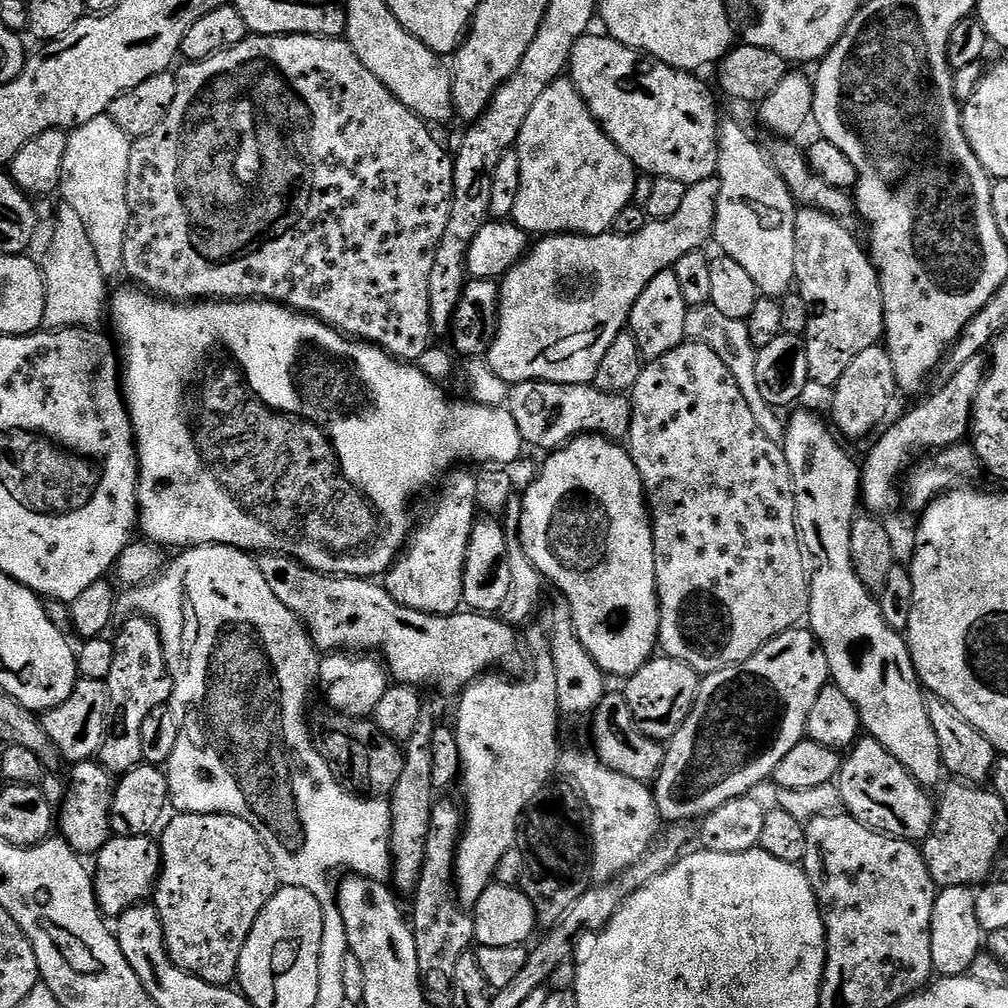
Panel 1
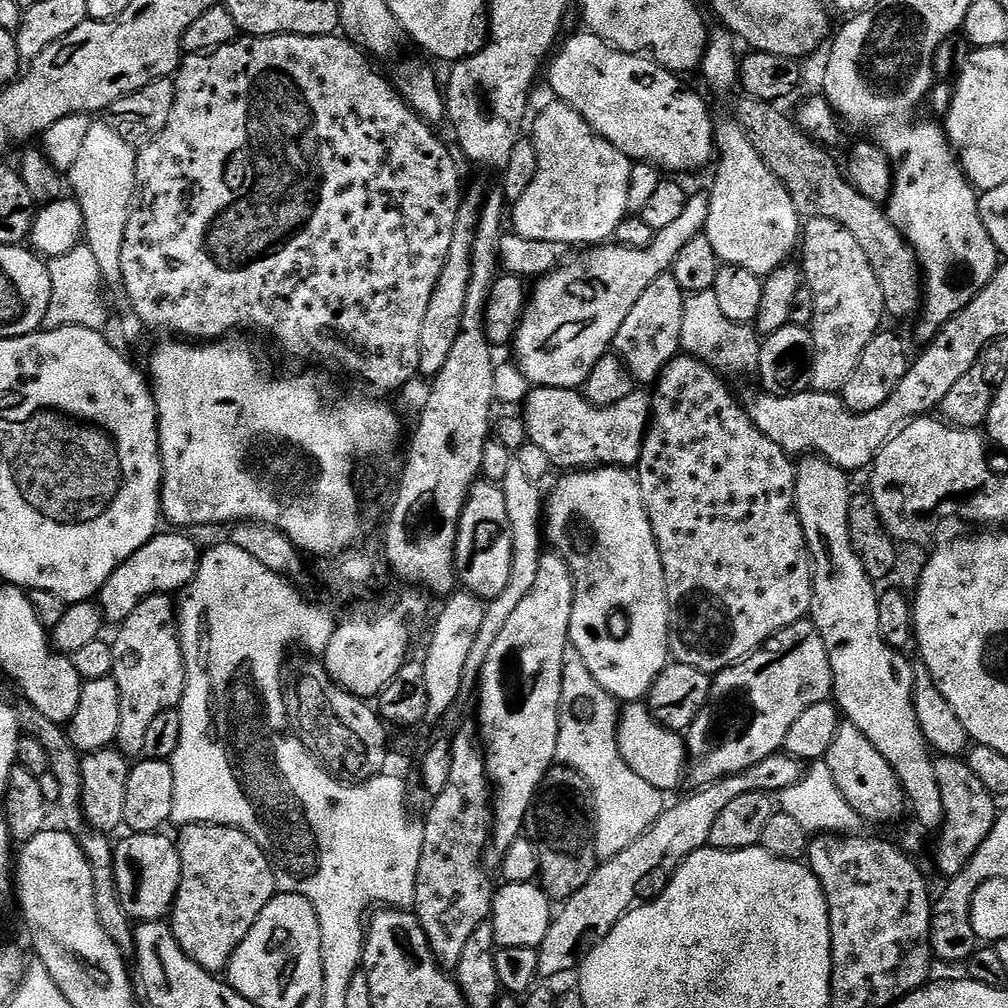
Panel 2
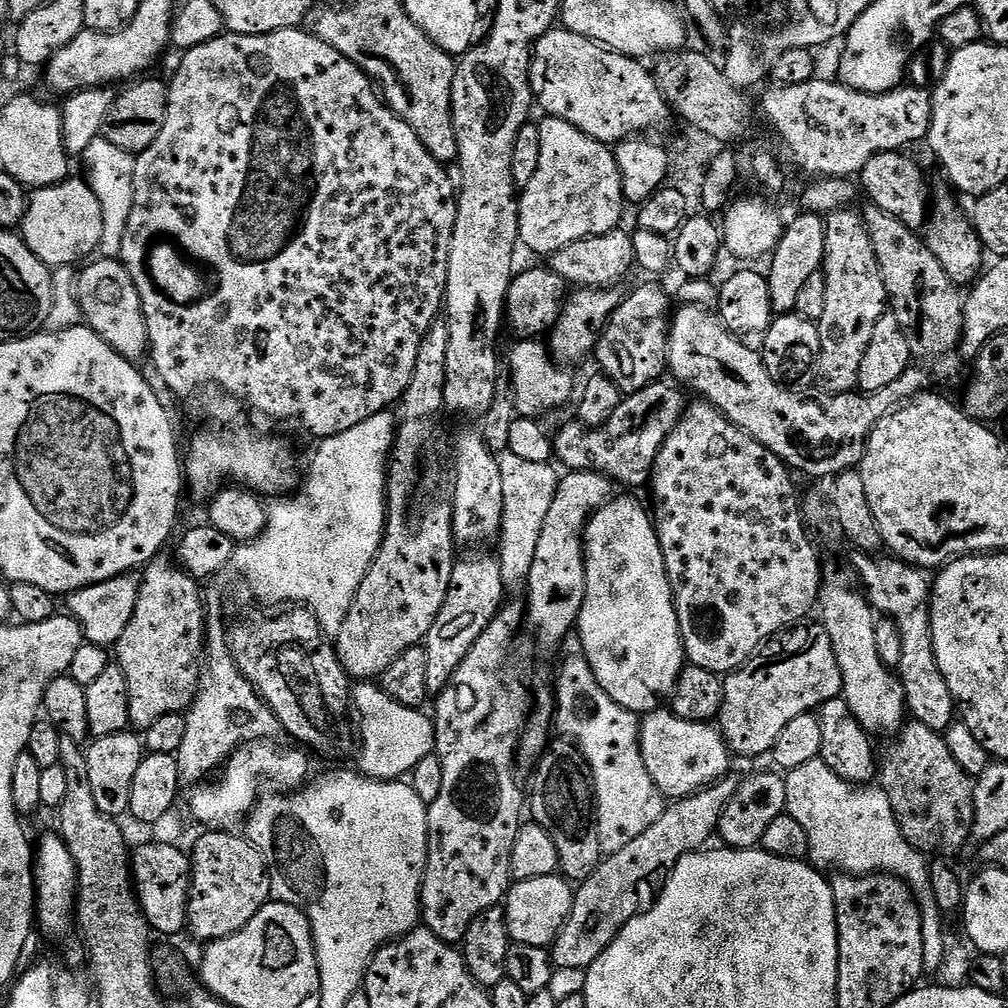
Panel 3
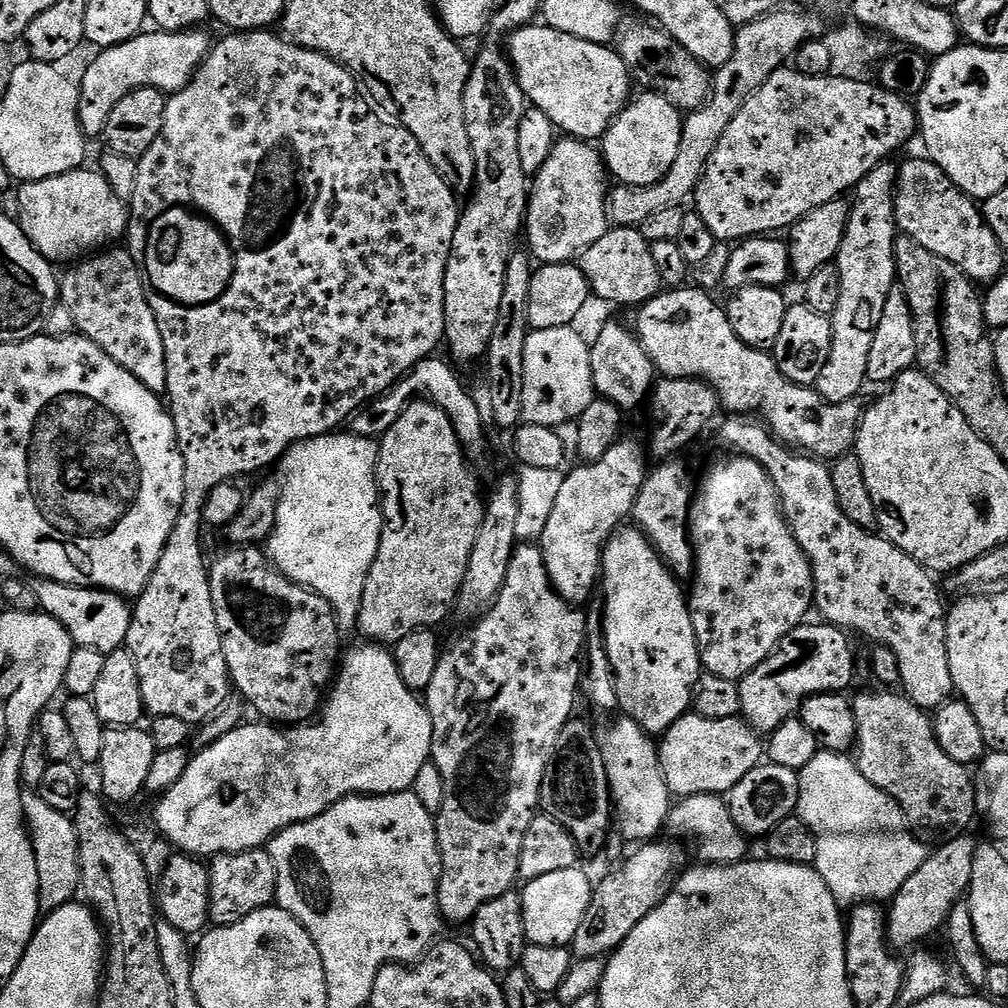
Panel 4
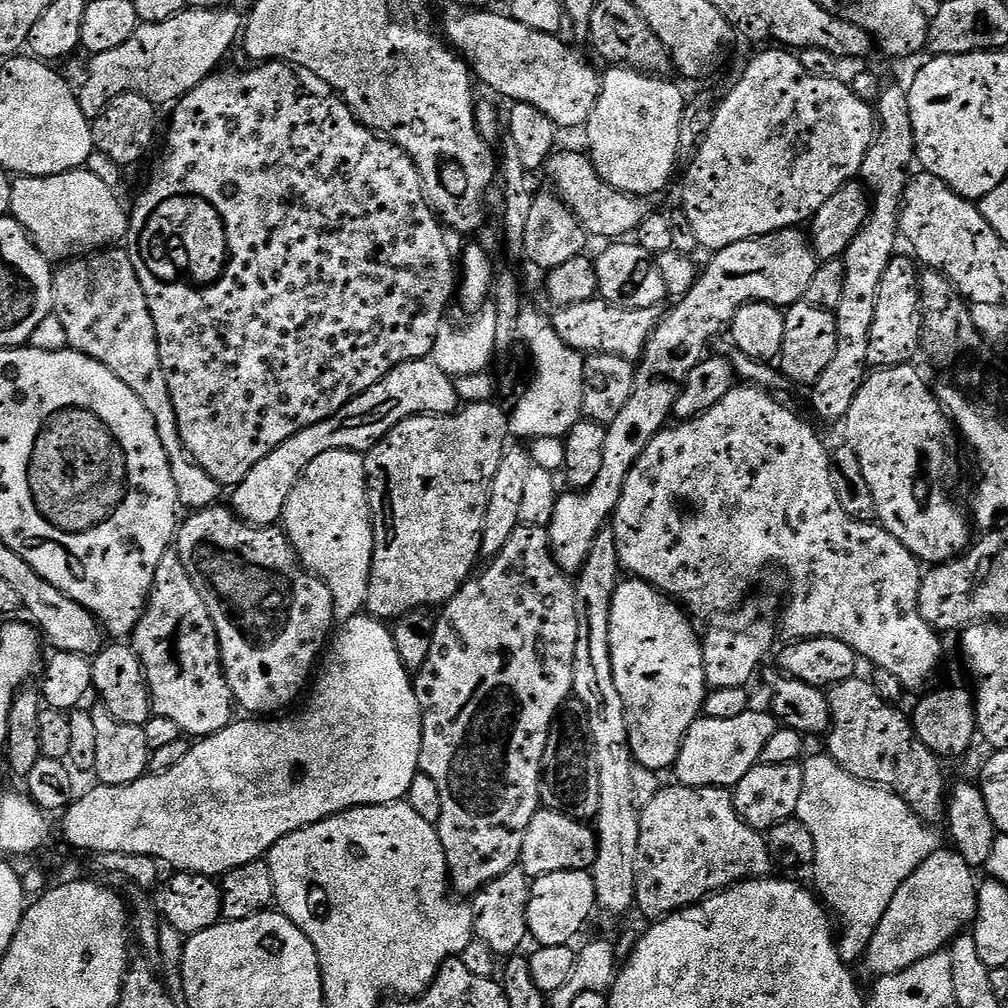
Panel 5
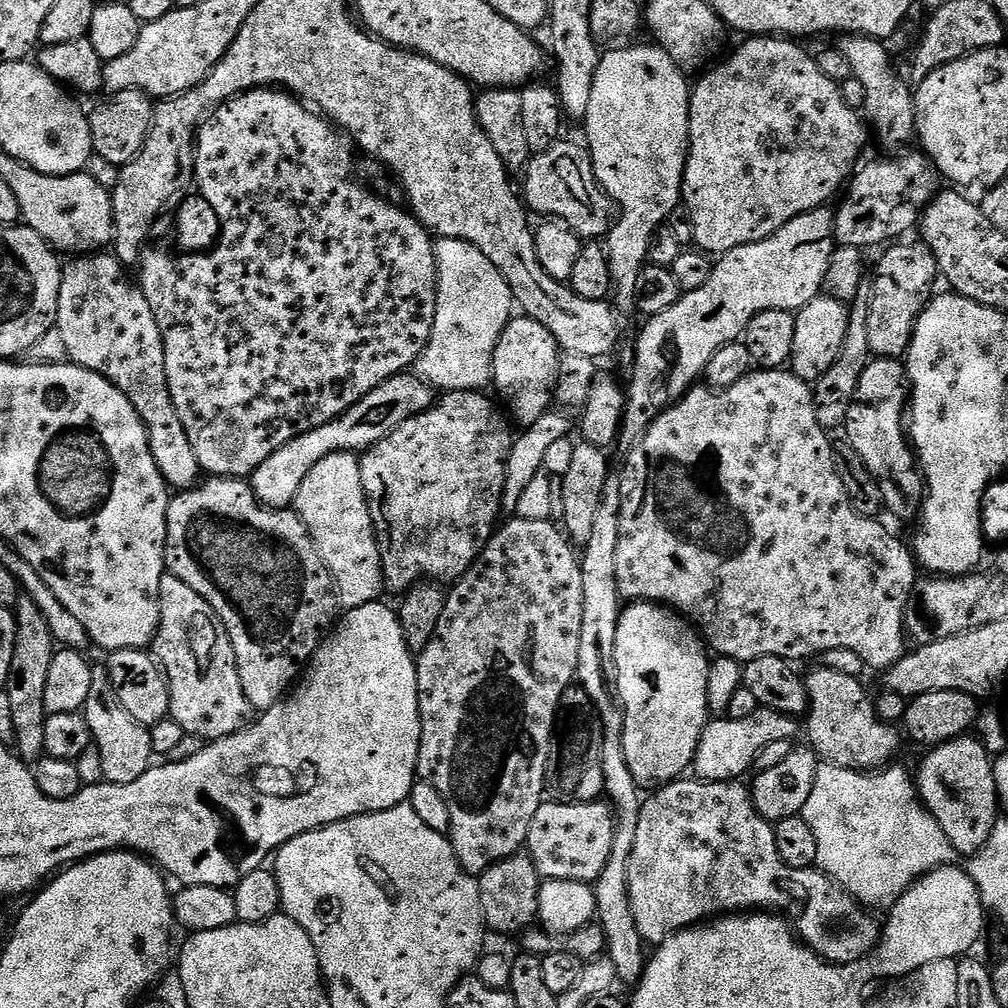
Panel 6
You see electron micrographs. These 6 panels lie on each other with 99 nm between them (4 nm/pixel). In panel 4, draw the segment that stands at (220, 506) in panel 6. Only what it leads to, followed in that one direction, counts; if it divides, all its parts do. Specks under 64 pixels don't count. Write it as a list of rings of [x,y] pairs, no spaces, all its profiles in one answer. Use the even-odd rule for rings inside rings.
[[[235,546],[229,552],[224,552],[216,561],[211,561],[208,570],[208,581],[210,582],[210,598],[214,598],[214,614],[216,615],[216,625],[220,631],[220,641],[222,642],[222,654],[226,658],[228,667],[228,679],[231,687],[236,688],[242,695],[248,699],[248,704],[257,712],[257,717],[263,718],[268,722],[275,722],[280,726],[299,726],[305,722],[311,721],[313,717],[321,711],[322,692],[320,688],[327,689],[333,683],[334,673],[338,668],[338,661],[341,659],[340,639],[342,633],[340,627],[336,624],[336,615],[332,609],[332,603],[326,598],[322,598],[317,592],[312,592],[308,588],[301,587],[289,580],[287,576],[277,572],[270,563],[267,555],[256,546]]]

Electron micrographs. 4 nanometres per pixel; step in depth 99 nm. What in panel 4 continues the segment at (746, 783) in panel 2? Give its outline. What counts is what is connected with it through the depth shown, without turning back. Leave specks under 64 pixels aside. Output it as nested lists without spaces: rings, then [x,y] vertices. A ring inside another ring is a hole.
[[[641,843],[637,847],[640,849],[617,872],[610,873],[601,884],[593,887],[586,918],[582,918],[582,926],[578,926],[578,934],[574,934],[570,945],[573,957],[582,960],[604,958],[615,952],[630,930],[634,930],[634,926],[638,926],[638,922],[642,922],[642,918],[664,899],[673,879],[672,871],[680,864],[680,852],[672,844],[660,843]]]

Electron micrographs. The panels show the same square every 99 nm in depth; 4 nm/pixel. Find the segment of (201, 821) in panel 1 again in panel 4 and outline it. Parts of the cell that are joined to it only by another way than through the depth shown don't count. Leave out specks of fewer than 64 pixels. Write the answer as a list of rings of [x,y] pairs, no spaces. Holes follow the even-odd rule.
[[[267,851],[226,852],[223,856],[214,856],[210,860],[208,874],[210,890],[208,907],[213,925],[233,924],[260,908],[267,908],[276,899],[276,875],[274,862]]]

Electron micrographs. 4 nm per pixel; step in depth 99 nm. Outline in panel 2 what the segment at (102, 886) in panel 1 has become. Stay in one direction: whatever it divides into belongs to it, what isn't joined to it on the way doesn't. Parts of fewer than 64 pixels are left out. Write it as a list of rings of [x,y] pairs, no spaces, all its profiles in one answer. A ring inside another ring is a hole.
[[[133,832],[125,835],[125,840],[116,840],[112,850],[112,869],[116,883],[116,899],[120,900],[122,910],[126,910],[129,920],[164,920],[176,901],[178,886],[182,878],[182,862],[176,849],[176,840],[160,832]]]

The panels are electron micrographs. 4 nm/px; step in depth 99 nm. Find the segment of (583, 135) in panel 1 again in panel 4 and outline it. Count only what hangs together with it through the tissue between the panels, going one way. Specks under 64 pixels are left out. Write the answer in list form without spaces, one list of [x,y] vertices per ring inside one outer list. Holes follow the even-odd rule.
[[[571,138],[557,139],[546,166],[530,184],[526,213],[527,251],[540,264],[566,264],[575,261],[598,238],[610,230],[606,203],[606,165],[591,143]]]

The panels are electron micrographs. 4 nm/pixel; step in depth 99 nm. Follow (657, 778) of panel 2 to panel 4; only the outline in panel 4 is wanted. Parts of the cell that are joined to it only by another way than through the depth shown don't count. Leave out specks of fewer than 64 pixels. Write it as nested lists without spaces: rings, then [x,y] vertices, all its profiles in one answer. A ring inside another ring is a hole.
[[[685,714],[659,737],[658,751],[660,769],[669,793],[673,797],[683,798],[698,794],[719,796],[728,793],[761,763],[766,748],[758,733],[743,719],[731,716],[719,720]]]

